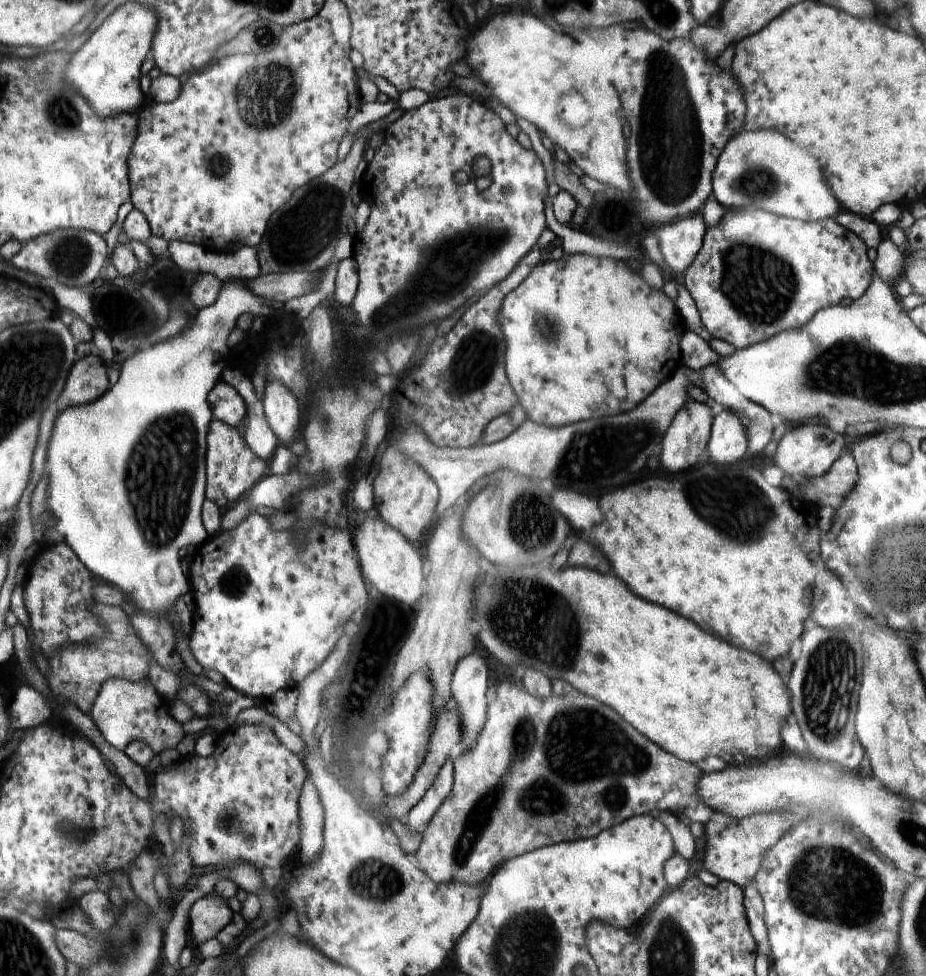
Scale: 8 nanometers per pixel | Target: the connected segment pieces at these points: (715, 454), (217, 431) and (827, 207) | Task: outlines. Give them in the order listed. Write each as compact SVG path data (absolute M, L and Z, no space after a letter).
M716 410L708 442L710 460L718 466L734 464L744 458L747 448L748 437L741 420L729 411Z
M214 419L209 428L209 452L207 453L207 472L209 482L206 496L223 511L237 504L262 478L268 463L257 458L250 450L238 428Z
M743 130L738 135L734 135L722 152L716 170L713 172L713 192L717 201L726 210L752 207L805 221L832 219L839 214L839 207L842 207L832 189L829 188L828 181L824 180L816 158L808 154L808 149L794 146L778 131Z

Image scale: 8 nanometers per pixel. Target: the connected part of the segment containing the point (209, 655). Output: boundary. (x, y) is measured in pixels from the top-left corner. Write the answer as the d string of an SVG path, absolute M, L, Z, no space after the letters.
M252 510L249 517L236 529L231 531L222 529L204 544L196 546L191 562L190 573L187 575L190 579L190 602L195 612L193 627L188 634L192 656L204 669L212 669L220 673L228 686L256 701L266 702L269 696L277 690L295 688L302 679L316 670L334 650L338 638L344 634L344 624L352 618L352 614L359 610L360 606L365 606L364 602L368 602L368 590L366 590L365 578L361 573L361 565L357 561L357 549L352 546L352 536L348 534L346 529L340 530L315 525L306 531L298 531L296 527L289 530L274 531L270 528L270 522L266 516L259 515Z

